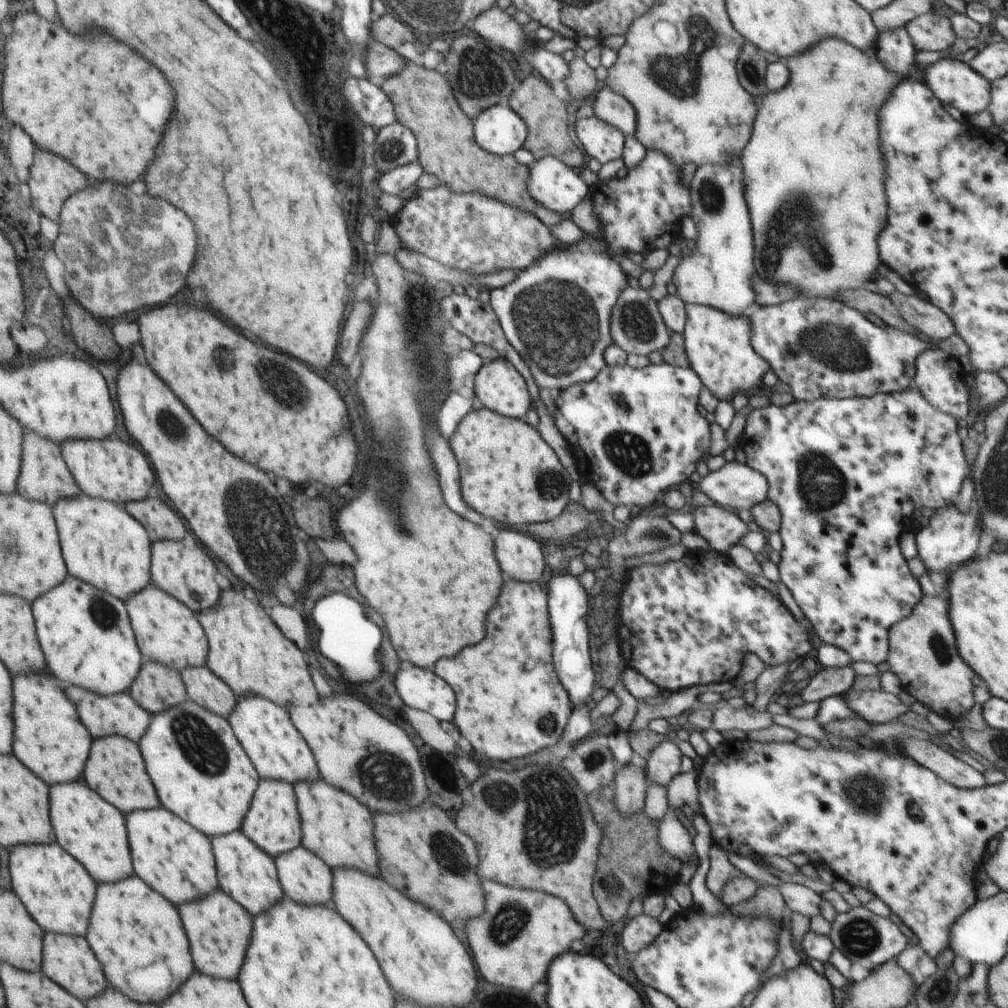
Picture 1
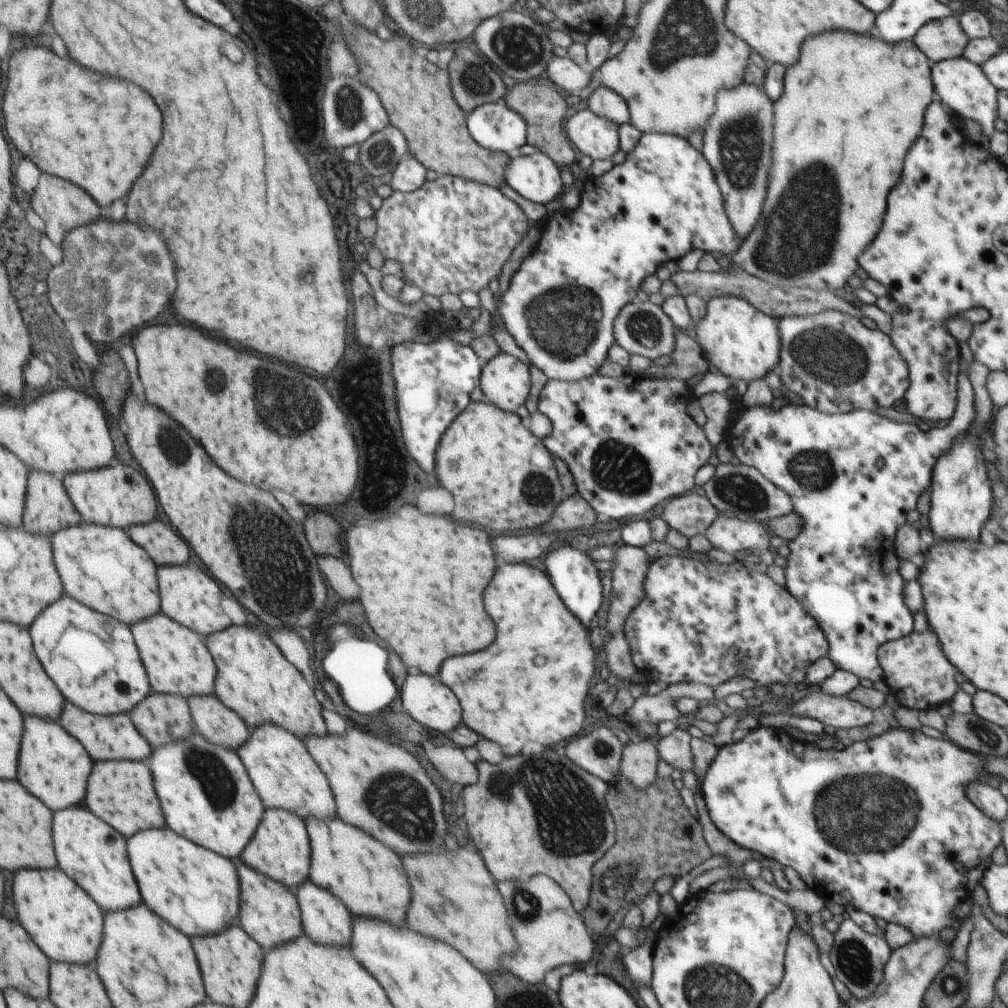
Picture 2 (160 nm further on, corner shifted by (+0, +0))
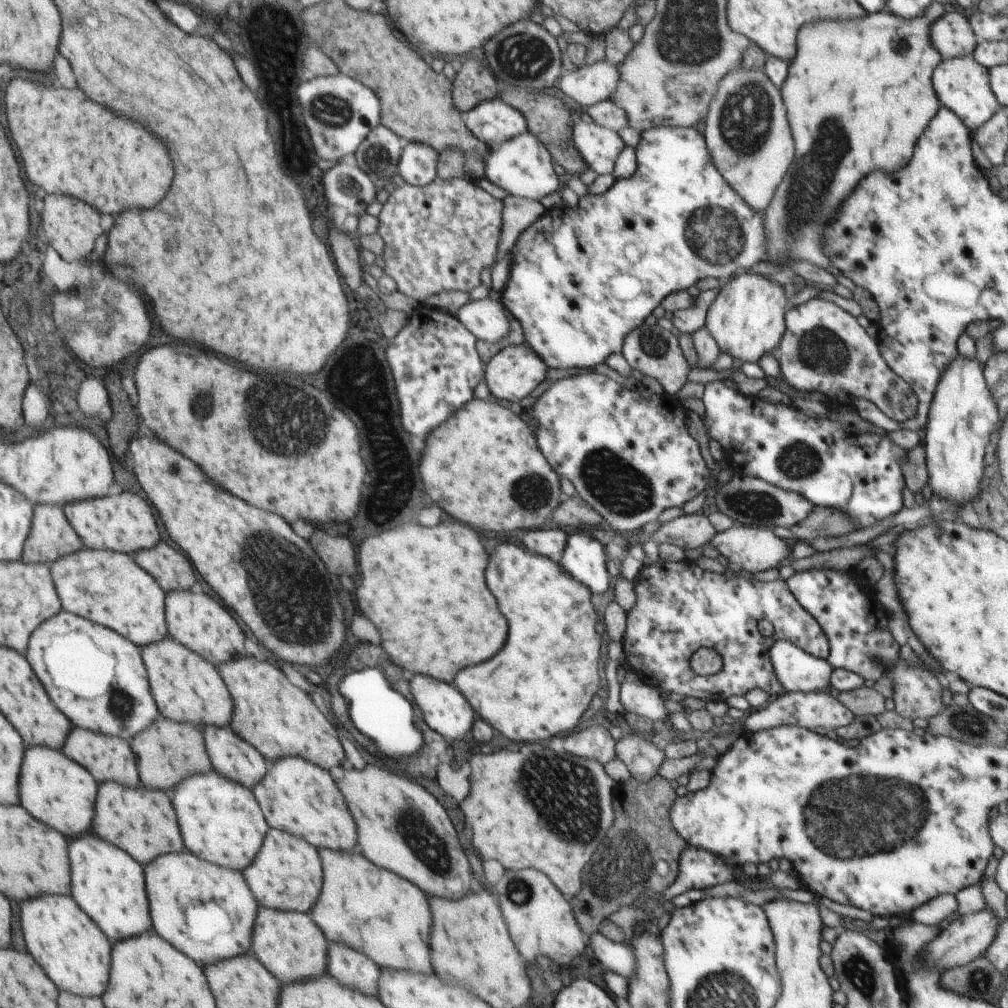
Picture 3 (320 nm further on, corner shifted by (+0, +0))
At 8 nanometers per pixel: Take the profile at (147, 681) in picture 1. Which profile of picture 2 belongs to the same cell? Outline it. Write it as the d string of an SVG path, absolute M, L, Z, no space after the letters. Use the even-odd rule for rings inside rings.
M151 694L128 714L147 739L152 751L176 741L182 741L193 732L193 718L187 700L180 695Z

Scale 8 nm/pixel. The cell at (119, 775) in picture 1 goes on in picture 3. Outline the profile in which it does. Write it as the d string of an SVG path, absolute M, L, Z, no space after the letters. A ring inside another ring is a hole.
M115 782L102 784L98 792L100 798L96 800L96 804L100 806L96 808L96 812L100 814L96 814L96 836L114 844L116 848L124 848L128 856L136 856L136 860L140 860L140 864L144 866L160 854L186 850L172 798L167 792L147 789L142 784L136 788L124 788Z

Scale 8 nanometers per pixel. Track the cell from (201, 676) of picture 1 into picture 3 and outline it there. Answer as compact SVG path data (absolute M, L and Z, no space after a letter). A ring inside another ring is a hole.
M202 727L201 730L213 770L223 777L232 780L233 783L250 789L253 793L253 788L263 780L269 771L268 762L266 762L265 758L247 742L238 738L230 727L225 729Z

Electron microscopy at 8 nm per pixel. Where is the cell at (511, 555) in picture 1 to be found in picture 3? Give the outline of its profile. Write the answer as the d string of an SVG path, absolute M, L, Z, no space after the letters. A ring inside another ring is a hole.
M532 529L527 531L522 542L526 549L537 555L559 561L563 553L563 547L567 541L564 530L558 529Z

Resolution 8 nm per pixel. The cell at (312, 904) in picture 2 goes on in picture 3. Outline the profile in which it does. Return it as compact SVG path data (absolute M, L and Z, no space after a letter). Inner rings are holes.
M330 943L328 951L328 972L340 980L340 984L358 990L366 996L378 996L378 966L372 964L366 956L358 954L353 948L344 948L340 944Z

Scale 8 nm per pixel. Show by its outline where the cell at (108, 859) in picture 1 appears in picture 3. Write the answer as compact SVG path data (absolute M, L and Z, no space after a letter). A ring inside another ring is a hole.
M84 836L68 840L72 848L72 868L76 868L74 884L71 886L72 896L76 896L76 904L84 912L88 912L103 933L112 942L118 943L126 938L136 938L150 932L150 910L148 896L144 888L144 872L142 866L132 860L127 852L114 848L108 841L98 836Z

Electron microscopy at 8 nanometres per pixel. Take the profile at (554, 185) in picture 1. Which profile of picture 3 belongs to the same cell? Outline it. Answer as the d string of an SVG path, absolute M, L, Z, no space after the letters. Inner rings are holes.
M528 132L506 139L502 143L488 146L485 156L484 176L497 186L503 188L509 195L516 195L524 199L539 202L541 198L554 194L558 190L558 176L552 165L551 152L544 148L544 144Z

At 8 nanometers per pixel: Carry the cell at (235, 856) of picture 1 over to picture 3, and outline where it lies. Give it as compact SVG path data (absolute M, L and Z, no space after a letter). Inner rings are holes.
M259 906L252 937L252 955L282 985L306 982L326 974L329 944L322 931L306 913L273 911Z

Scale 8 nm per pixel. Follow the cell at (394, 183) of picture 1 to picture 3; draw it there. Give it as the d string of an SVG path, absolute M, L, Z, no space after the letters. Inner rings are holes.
M406 142L398 163L399 174L412 186L423 187L437 176L439 154L426 143Z

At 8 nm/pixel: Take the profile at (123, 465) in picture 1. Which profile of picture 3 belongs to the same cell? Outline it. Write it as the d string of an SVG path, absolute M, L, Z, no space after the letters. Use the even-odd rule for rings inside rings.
M114 492L104 499L90 499L68 503L63 511L71 527L83 541L83 548L91 551L116 551L130 556L156 547L160 542L160 532L152 508L138 496L128 492Z

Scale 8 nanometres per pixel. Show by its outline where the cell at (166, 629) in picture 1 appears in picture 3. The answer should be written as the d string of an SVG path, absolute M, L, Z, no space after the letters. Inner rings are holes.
M170 636L142 648L142 657L150 678L151 692L164 719L174 723L188 723L198 728L229 727L233 717L233 700L216 666L195 652L189 651Z

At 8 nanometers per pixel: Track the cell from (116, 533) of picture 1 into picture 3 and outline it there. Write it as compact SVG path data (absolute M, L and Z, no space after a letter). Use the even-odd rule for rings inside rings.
M82 549L55 561L50 566L60 588L64 611L95 621L127 637L135 645L148 647L170 636L166 615L167 593L132 556L116 551Z

